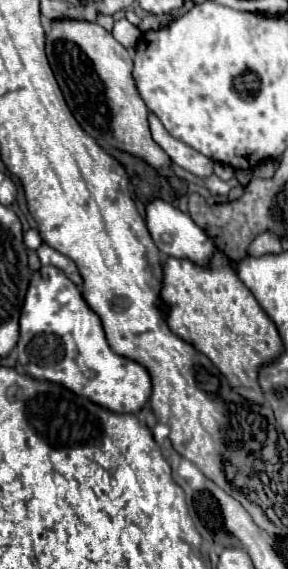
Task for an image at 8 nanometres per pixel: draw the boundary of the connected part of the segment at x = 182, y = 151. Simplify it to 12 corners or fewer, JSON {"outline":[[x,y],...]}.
{"outline":[[154,113],[152,139],[186,171],[208,177],[212,159],[174,139]]}

